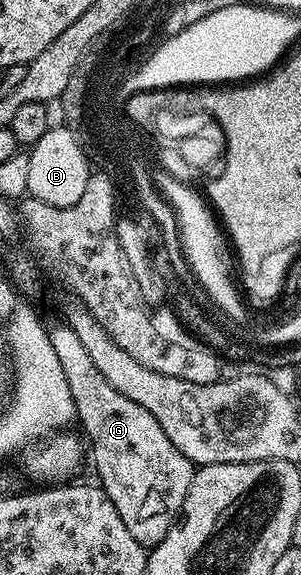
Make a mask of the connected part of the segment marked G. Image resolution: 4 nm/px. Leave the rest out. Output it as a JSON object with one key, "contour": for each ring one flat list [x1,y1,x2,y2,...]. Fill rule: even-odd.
{"contour":[[58,324,59,326,51,326,47,331,49,336,49,344,53,344,53,352,57,352,57,360,61,363,61,369,65,372,65,380,69,383,69,393,73,396,73,404,75,405,75,412,77,415,78,425,83,425,82,433,85,435,86,441,89,443,89,458,95,461,95,470,99,473,97,478,98,485,103,487,103,491,109,496,109,500,113,500,113,508,117,508,117,513,121,516,121,521,124,522,125,528,129,528,129,533,132,534,133,540,137,540,137,544,141,544,144,548,150,548,161,544,161,540,165,540,165,536,169,532,169,528,174,526,178,517,179,511,182,510,185,504,185,496,189,492,189,484,193,480,196,467,173,446,173,441,169,440,165,431,158,424,157,420,150,415,139,404,135,404,129,397,123,396,121,392,117,392,109,380,105,380,105,376,101,376,101,372,97,372,97,368,93,368,93,359,87,355,87,351,81,344,81,340,77,337,77,332,73,332,73,328,69,328,65,324]]}

